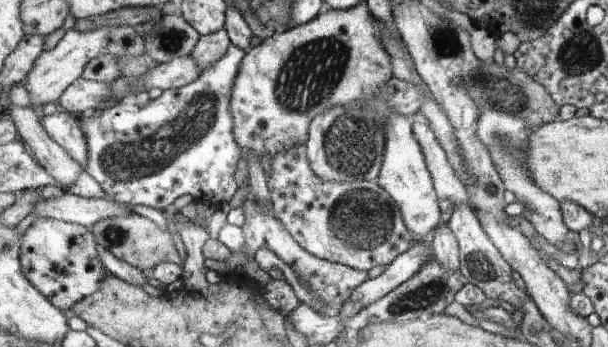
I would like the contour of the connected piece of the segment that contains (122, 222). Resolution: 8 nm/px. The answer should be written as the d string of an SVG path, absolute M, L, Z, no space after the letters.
M134 214L130 217L113 217L105 219L92 228L94 237L97 238L97 244L102 249L108 250L115 258L141 269L142 271L151 271L158 267L158 264L170 262L184 266L182 256L178 254L173 242L173 235L167 230L160 230L158 224L152 220Z

